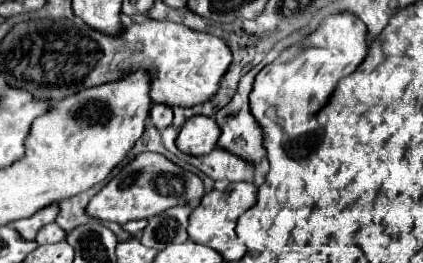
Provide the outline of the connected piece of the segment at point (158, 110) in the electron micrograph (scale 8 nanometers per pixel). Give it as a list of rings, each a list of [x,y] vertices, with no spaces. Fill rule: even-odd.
[[[151,105],[149,117],[151,117],[151,123],[153,123],[157,129],[165,129],[165,127],[169,127],[171,121],[173,121],[173,111],[171,111],[171,107],[167,107],[167,105]]]

